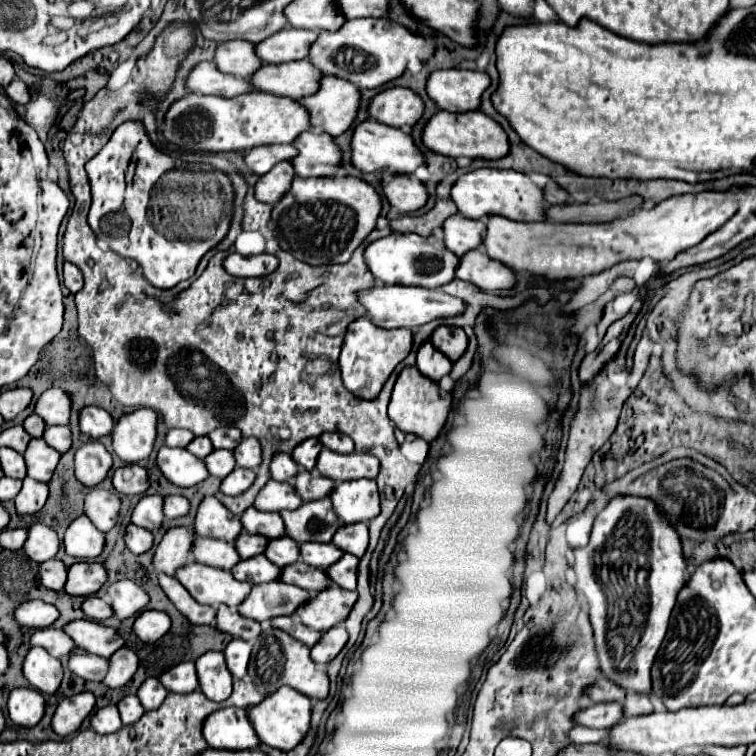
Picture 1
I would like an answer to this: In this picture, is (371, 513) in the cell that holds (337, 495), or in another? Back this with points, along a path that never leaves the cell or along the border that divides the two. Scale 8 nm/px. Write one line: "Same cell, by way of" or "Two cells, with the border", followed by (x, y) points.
Same cell, by way of (358, 510)

